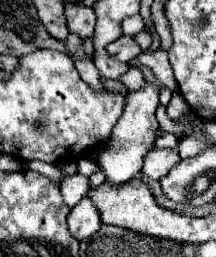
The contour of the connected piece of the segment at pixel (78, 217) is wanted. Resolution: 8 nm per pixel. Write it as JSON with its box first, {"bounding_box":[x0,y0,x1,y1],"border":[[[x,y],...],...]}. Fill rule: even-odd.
{"bounding_box":[68,197,100,239],"border":[[[82,197],[82,201],[68,215],[68,229],[74,237],[86,239],[100,229],[100,213],[90,197]]]}

